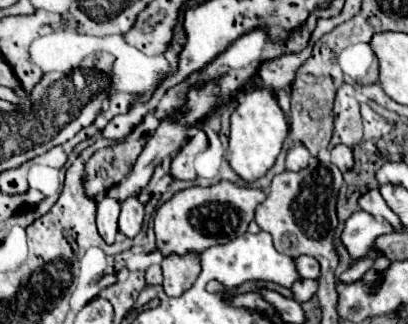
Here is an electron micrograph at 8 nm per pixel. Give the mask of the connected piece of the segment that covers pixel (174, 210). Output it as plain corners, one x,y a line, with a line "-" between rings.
221,180
213,186
193,186
175,192
155,214
155,236
157,248
163,256
175,252
185,254
189,250
203,252
215,244
231,242
233,238
247,232
249,222
253,220
255,208
267,198
267,192
251,186
237,186
229,180

